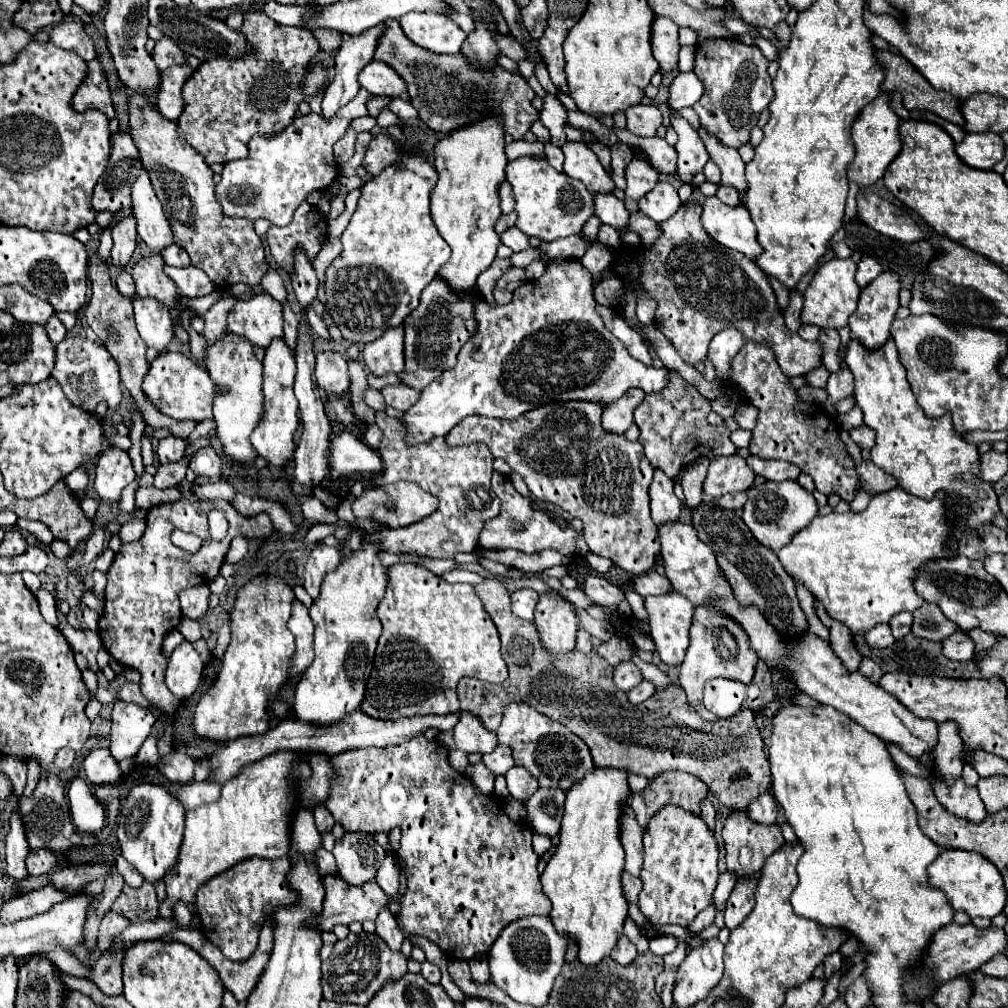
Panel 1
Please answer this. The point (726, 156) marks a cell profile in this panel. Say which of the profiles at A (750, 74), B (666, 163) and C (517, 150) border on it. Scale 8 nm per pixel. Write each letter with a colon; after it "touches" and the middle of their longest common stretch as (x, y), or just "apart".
A: touches (718, 138)
B: apart
C: apart

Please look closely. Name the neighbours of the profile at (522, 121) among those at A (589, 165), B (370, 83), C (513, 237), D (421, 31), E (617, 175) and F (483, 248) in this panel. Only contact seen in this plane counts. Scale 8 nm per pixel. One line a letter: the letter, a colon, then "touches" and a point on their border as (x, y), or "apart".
A: apart
B: touches (394, 71)
C: apart
D: touches (422, 46)
E: apart
F: touches (480, 119)

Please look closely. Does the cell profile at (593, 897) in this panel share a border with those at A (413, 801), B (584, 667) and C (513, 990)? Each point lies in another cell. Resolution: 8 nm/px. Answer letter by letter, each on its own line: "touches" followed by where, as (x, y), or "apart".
A: touches (545, 894)
B: touches (612, 767)
C: touches (557, 929)

